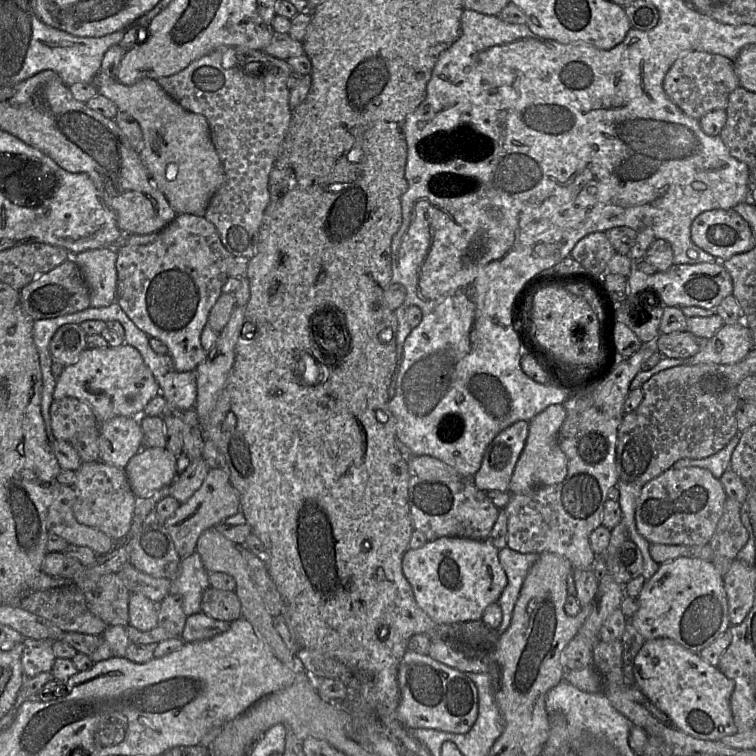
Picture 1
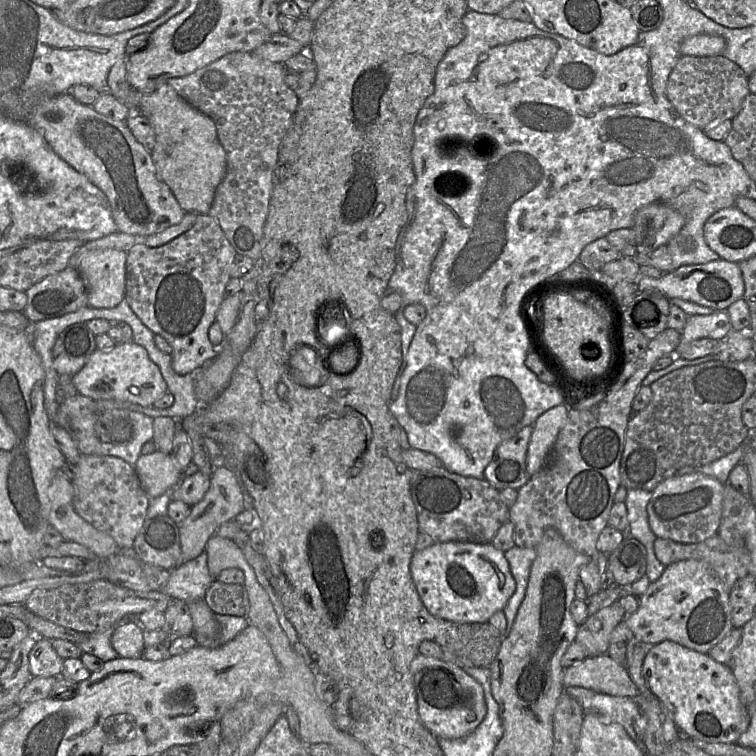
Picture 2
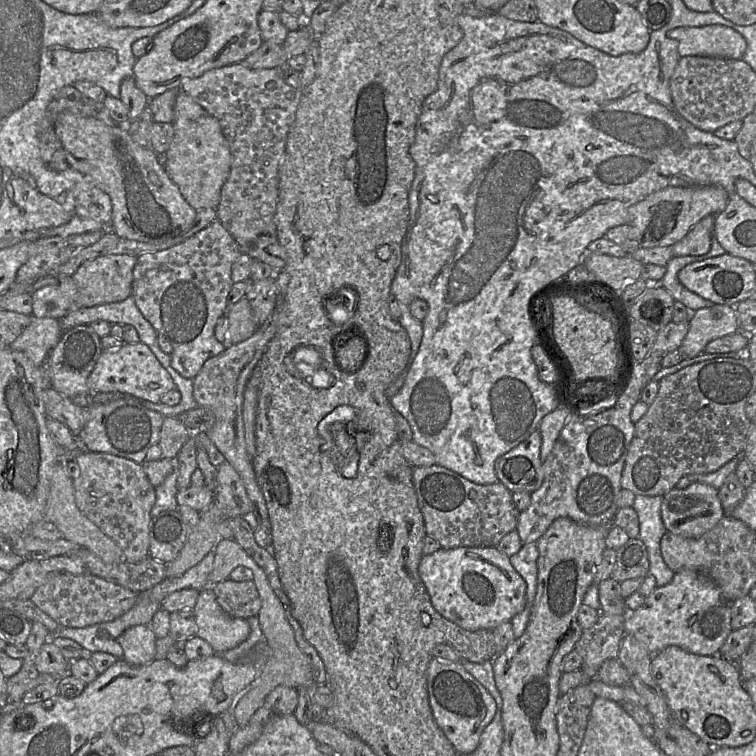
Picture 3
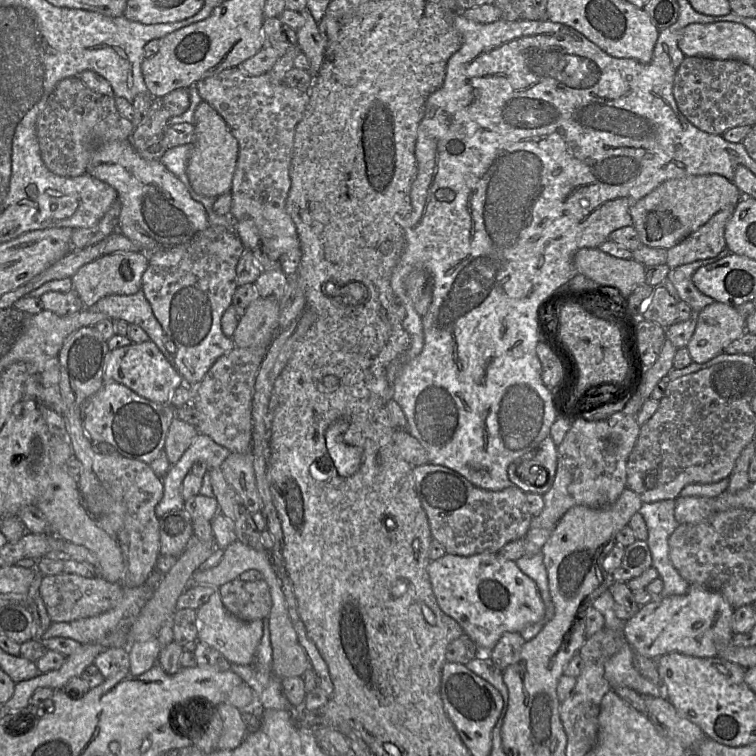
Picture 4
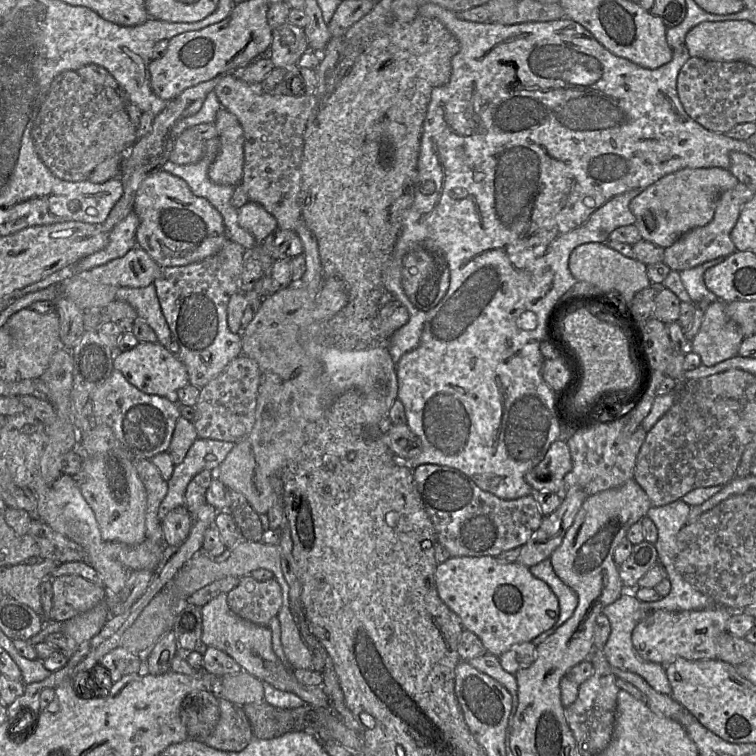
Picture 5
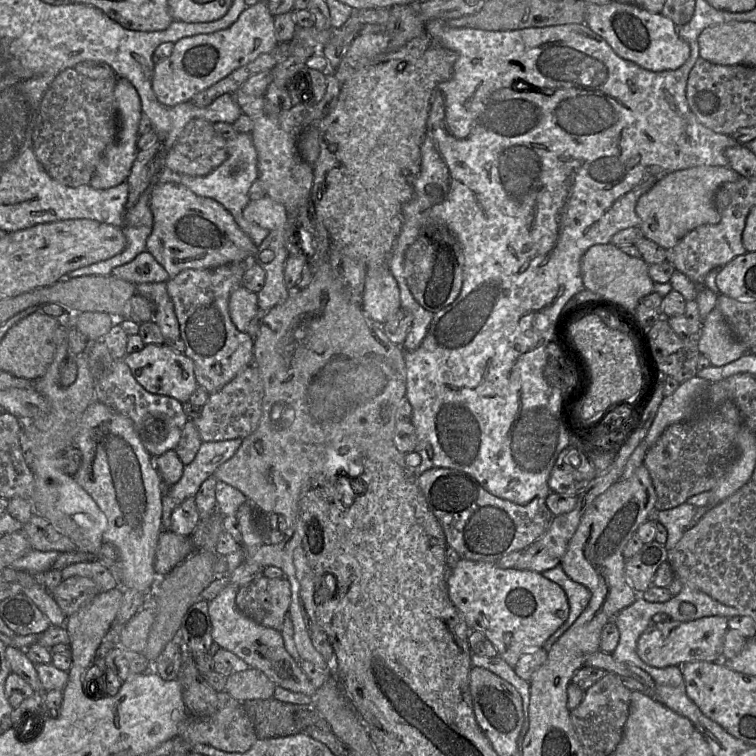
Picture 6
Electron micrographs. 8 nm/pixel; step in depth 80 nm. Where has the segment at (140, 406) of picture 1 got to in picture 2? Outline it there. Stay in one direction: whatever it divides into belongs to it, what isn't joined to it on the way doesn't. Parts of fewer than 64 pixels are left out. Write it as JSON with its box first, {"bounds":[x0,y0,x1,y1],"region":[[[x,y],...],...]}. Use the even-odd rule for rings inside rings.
{"bounds":[71,342,167,407],"region":[[[123,342],[116,344],[109,350],[96,349],[88,359],[84,367],[71,378],[71,383],[76,388],[77,393],[88,397],[94,401],[98,400],[120,400],[138,404],[142,407],[150,407],[158,400],[167,389],[159,367],[149,358],[146,349],[135,342]]]}

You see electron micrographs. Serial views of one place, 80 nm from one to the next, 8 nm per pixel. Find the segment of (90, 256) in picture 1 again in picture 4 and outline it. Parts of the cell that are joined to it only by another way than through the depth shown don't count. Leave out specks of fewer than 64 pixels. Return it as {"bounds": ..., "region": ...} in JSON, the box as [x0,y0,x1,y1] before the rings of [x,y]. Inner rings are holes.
{"bounds":[71,252,148,308],"region":[[[116,252],[106,254],[83,265],[72,277],[71,282],[85,308],[94,305],[108,295],[131,295],[142,287],[142,276],[148,266],[148,255],[142,252]]]}

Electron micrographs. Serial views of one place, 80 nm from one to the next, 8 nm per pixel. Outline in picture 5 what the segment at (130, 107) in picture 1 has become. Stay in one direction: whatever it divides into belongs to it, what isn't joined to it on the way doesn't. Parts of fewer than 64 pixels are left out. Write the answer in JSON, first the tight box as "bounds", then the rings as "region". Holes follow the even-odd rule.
{"bounds":[208,108,244,185],"region":[[[221,108],[214,125],[218,132],[219,151],[208,169],[210,180],[221,185],[238,185],[243,174],[244,132],[235,115]]]}

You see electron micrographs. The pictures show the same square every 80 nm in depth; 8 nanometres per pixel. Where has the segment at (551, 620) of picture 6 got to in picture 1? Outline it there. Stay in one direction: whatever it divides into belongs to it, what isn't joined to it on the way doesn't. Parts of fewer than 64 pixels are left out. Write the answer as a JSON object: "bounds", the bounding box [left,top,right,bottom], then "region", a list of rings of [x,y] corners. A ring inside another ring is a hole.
{"bounds":[402,537,507,624],"region":[[[440,537],[403,555],[402,571],[410,583],[418,606],[437,624],[481,620],[486,607],[497,603],[507,585],[507,576],[499,561],[499,549],[486,540]]]}

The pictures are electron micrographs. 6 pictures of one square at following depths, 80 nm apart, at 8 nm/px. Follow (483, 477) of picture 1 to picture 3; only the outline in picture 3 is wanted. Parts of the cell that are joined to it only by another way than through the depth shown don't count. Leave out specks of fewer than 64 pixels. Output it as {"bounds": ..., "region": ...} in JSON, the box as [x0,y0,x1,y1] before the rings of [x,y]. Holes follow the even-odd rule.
{"bounds":[494,430,543,492],"region":[[[536,430],[516,447],[498,457],[494,466],[498,481],[512,492],[536,491],[543,482],[540,448],[541,435]]]}

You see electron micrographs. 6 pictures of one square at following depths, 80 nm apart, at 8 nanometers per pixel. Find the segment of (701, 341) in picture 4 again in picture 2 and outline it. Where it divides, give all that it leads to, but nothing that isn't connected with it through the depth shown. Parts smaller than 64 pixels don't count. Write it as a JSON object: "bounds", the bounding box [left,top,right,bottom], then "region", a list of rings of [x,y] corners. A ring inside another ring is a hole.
{"bounds":[681,310,732,343],"region":[[[715,310],[713,314],[696,314],[688,317],[681,330],[681,341],[689,343],[700,338],[722,339],[732,325],[726,310]]]}

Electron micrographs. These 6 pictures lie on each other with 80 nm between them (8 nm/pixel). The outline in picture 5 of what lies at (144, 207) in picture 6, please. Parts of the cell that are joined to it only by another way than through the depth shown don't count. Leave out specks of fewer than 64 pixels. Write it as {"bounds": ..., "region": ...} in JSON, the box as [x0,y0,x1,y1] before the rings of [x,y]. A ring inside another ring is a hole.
{"bounds":[74,210,139,275],"region":[[[132,210],[118,222],[109,232],[108,245],[74,264],[74,275],[82,271],[90,270],[103,265],[113,259],[124,256],[129,250],[137,246],[136,231],[139,226],[139,218]]]}

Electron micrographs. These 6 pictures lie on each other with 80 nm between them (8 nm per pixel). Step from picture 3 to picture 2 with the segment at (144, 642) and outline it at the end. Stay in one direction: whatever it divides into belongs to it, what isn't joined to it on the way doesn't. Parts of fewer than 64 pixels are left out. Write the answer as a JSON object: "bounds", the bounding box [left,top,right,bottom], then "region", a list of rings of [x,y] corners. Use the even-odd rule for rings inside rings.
{"bounds":[111,620,146,658],"region":[[[122,620],[116,624],[111,645],[121,658],[142,658],[146,648],[144,628],[136,620]]]}

